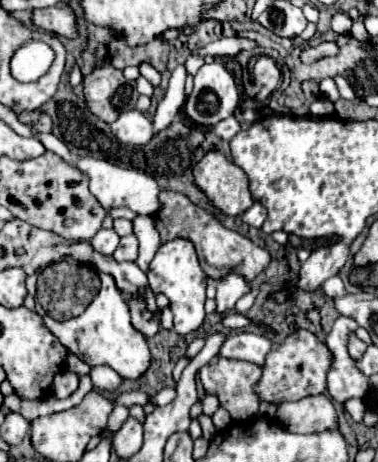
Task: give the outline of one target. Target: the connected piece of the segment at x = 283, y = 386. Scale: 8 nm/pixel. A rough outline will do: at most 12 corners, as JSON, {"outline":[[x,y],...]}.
{"outline":[[296,329],[266,355],[254,385],[274,405],[322,395],[332,353]]}

